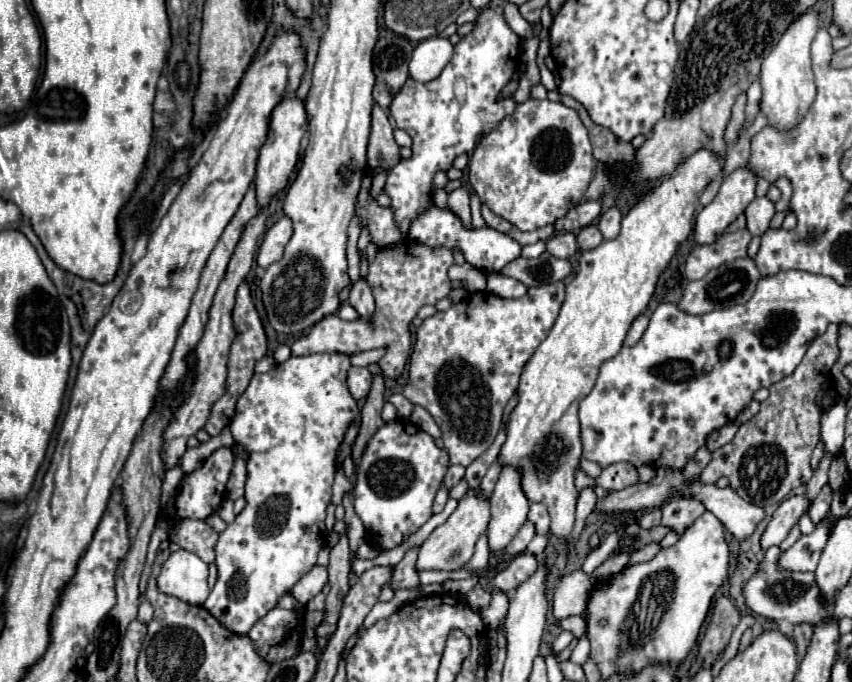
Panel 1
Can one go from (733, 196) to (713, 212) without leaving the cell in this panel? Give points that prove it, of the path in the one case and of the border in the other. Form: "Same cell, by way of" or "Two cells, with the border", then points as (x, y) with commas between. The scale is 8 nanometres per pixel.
Same cell, by way of (728, 211)

